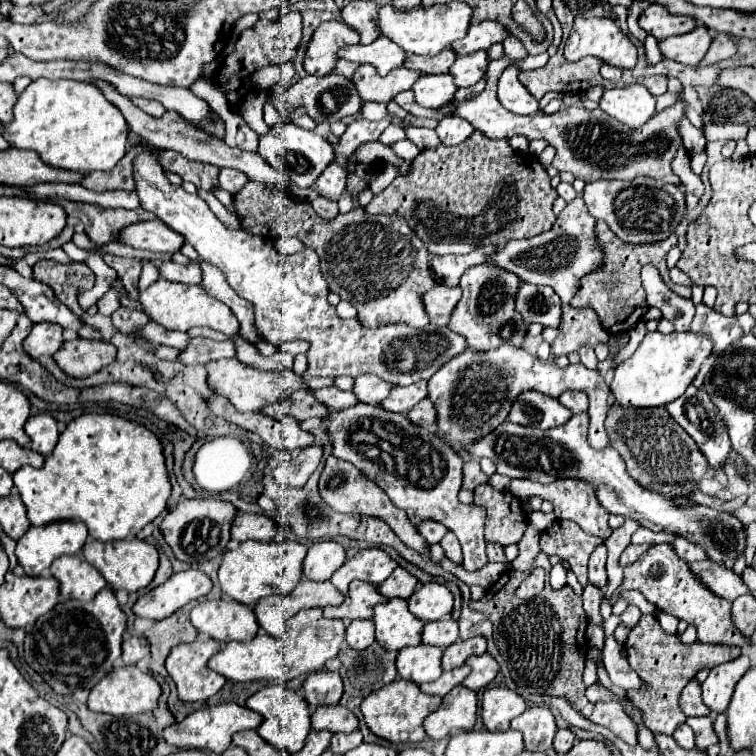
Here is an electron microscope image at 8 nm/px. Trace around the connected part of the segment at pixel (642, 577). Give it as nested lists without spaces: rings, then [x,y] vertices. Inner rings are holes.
[[[670,543],[652,545],[637,561],[624,569],[624,585],[620,589],[638,589],[650,603],[658,609],[676,615],[682,621],[696,625],[698,639],[708,643],[726,643],[726,645],[750,645],[750,637],[738,631],[732,621],[732,603],[720,599],[712,593],[690,569],[686,559],[680,559]]]

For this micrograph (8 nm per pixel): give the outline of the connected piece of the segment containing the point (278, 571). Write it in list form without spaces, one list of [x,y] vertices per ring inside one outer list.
[[[288,539],[282,543],[244,541],[240,543],[240,547],[224,553],[218,571],[220,587],[224,595],[244,605],[252,605],[266,595],[288,595],[302,577],[302,561],[306,557],[306,551],[308,551],[306,545]]]

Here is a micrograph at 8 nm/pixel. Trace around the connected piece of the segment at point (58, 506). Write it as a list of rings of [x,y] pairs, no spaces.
[[[110,413],[72,419],[44,467],[20,467],[12,479],[32,525],[80,519],[98,541],[132,539],[162,513],[172,489],[162,441],[144,425]]]

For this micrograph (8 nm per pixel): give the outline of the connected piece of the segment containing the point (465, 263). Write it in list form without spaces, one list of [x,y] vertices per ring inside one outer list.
[[[488,245],[488,247],[478,247],[476,251],[468,253],[468,255],[434,255],[430,259],[430,265],[436,273],[436,277],[440,279],[440,283],[444,285],[458,285],[462,273],[472,267],[472,265],[478,265],[478,263],[484,263],[486,257],[490,253],[496,253],[498,247],[496,245]]]

